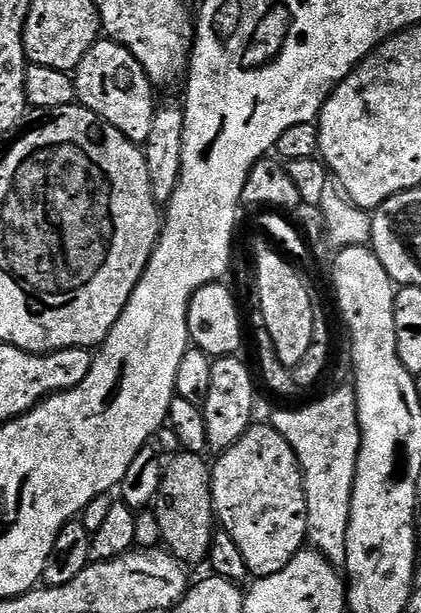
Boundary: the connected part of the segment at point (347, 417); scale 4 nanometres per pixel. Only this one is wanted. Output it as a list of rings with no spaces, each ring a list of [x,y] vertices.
[[[354,387],[339,388],[304,408],[275,412],[269,417],[269,423],[283,435],[285,442],[289,442],[299,459],[307,503],[307,540],[310,547],[321,553],[329,563],[346,565],[345,538],[349,534],[349,510],[361,446]]]

